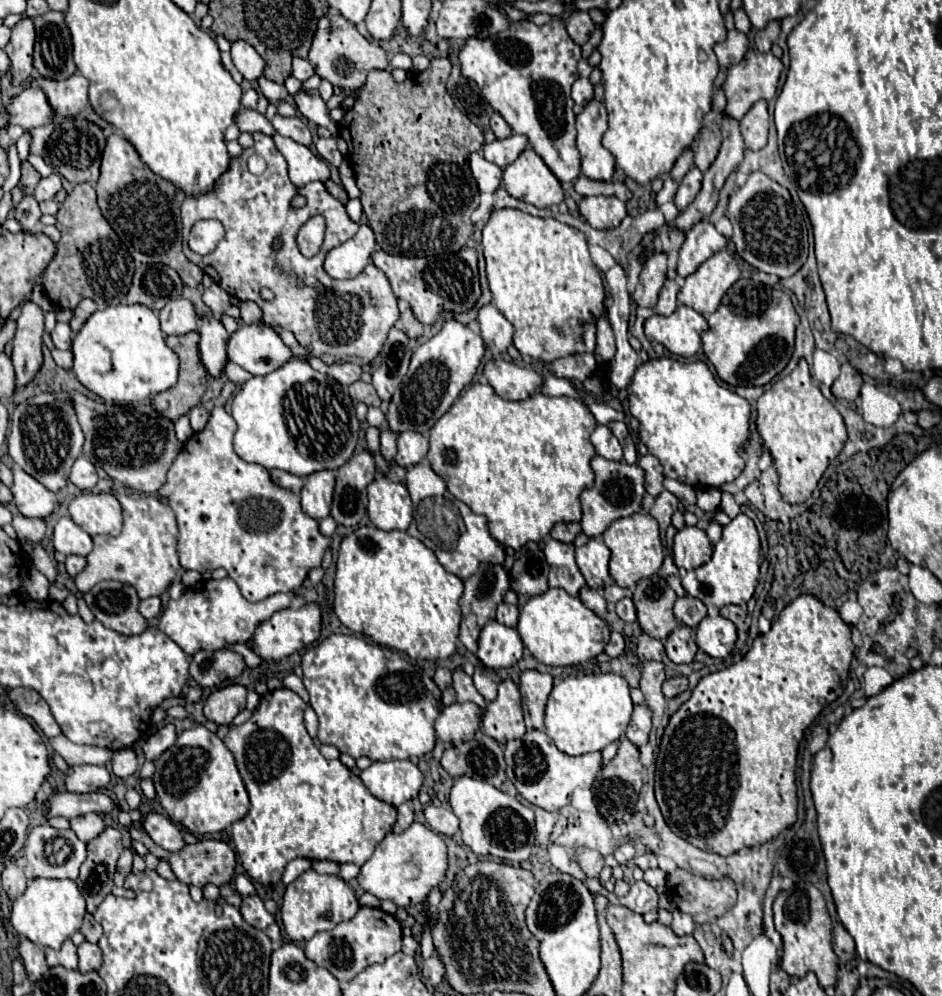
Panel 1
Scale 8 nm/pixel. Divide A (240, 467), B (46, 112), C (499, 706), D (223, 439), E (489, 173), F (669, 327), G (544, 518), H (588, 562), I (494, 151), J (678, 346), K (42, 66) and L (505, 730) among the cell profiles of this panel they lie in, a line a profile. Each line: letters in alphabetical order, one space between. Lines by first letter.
A D
B
C L
E
F J
G
H
I
K

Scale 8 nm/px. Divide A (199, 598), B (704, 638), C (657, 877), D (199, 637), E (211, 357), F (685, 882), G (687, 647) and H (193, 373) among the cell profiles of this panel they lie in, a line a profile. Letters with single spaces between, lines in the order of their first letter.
A D
B
C
E
F
G
H

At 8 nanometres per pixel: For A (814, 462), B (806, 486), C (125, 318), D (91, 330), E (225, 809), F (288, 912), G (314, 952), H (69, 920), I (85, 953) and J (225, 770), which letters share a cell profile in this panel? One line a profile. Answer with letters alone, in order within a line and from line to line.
A B
C D
E J
F
G
H
I

